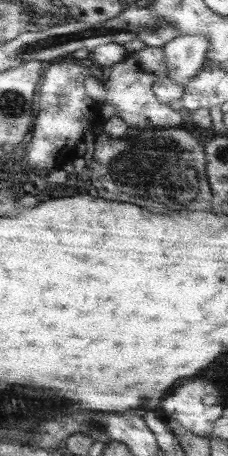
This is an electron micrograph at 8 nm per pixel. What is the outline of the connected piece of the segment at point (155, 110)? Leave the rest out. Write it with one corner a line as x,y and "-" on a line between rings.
146,46
141,50
129,52
126,61
115,65
107,79
105,102
117,106
117,115
121,116
130,127
145,128
175,128
184,127
183,113
178,113
171,108
171,104
161,103
153,87
155,81
167,79
169,68
166,61
166,53
162,47

